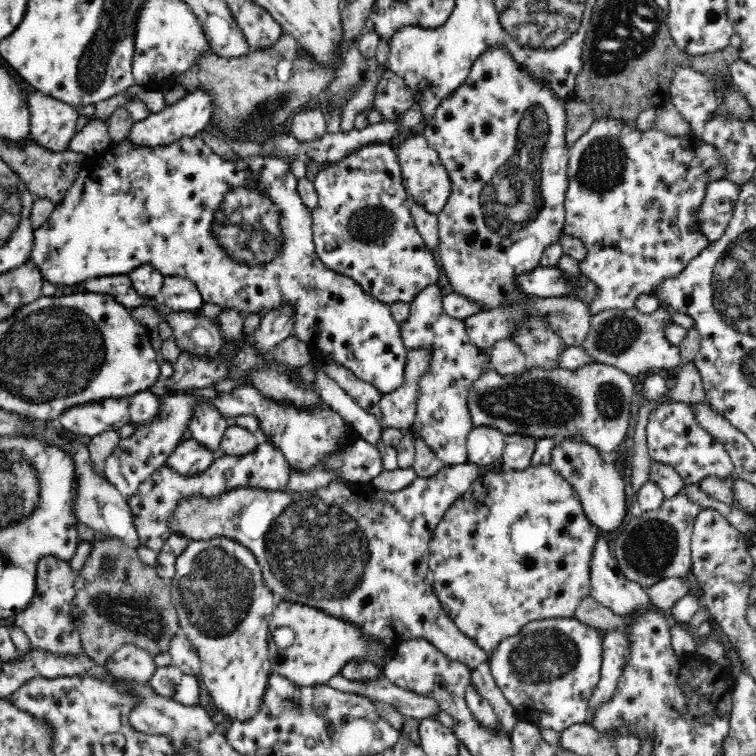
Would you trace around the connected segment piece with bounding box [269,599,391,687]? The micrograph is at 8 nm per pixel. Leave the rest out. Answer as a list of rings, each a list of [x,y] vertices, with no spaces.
[[[278,599],[269,618],[269,634],[284,626],[292,628],[295,642],[287,649],[280,649],[272,639],[269,640],[271,672],[290,679],[298,686],[327,685],[330,678],[341,674],[342,668],[350,662],[369,662],[380,669],[391,659],[384,641],[368,637],[356,623],[332,616],[314,606]]]

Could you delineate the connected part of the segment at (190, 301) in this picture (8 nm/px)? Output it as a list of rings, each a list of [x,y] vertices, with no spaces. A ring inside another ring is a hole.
[[[165,277],[159,301],[172,312],[198,311],[204,305],[194,282],[181,277]]]

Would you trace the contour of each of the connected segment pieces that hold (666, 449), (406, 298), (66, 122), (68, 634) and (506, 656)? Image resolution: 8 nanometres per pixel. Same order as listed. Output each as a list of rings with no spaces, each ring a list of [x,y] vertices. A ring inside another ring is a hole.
[[[651,373],[643,385],[644,400],[654,404],[654,408],[648,414],[646,425],[647,446],[652,462],[673,465],[685,484],[700,483],[710,476],[718,480],[730,480],[736,475],[730,453],[724,448],[724,444],[708,433],[698,421],[698,403],[670,399],[670,390],[666,380],[658,373]]]
[[[371,143],[370,145],[361,146],[352,154],[339,160],[336,164],[330,164],[329,167],[320,171],[313,181],[316,192],[318,193],[318,205],[311,210],[311,216],[313,219],[314,247],[316,248],[318,258],[328,269],[338,273],[338,275],[352,279],[352,281],[358,283],[364,291],[371,294],[376,300],[380,300],[388,305],[396,301],[409,303],[420,291],[424,290],[426,286],[438,284],[442,276],[442,274],[440,274],[440,268],[438,268],[436,262],[434,262],[434,253],[426,249],[422,237],[420,237],[418,230],[416,230],[411,214],[413,204],[409,200],[409,196],[405,193],[404,188],[402,188],[401,182],[400,165],[398,164],[396,152],[394,152],[390,145],[385,145],[384,143]]]
[[[34,91],[27,96],[30,136],[50,152],[66,152],[77,133],[78,113],[57,98]]]
[[[45,556],[38,561],[35,597],[22,612],[18,612],[14,616],[14,624],[26,633],[32,648],[58,655],[85,654],[76,630],[76,622],[71,614],[71,605],[75,595],[72,588],[73,576],[75,575],[76,572],[70,570],[65,560]]]
[[[576,617],[546,618],[546,620],[532,620],[516,636],[506,638],[488,661],[497,686],[515,707],[518,717],[538,727],[552,728],[559,733],[572,724],[587,722],[588,701],[600,680],[602,652],[604,652],[603,630],[584,624]]]

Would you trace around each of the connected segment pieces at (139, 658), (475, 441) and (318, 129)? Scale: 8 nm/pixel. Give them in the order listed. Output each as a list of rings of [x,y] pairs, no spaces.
[[[120,646],[104,667],[118,679],[146,683],[159,666],[148,651],[137,646]]]
[[[488,426],[473,428],[467,436],[468,462],[484,469],[501,464],[505,437],[503,432]]]
[[[303,108],[290,116],[287,127],[302,142],[316,140],[326,132],[326,118],[320,110]]]

